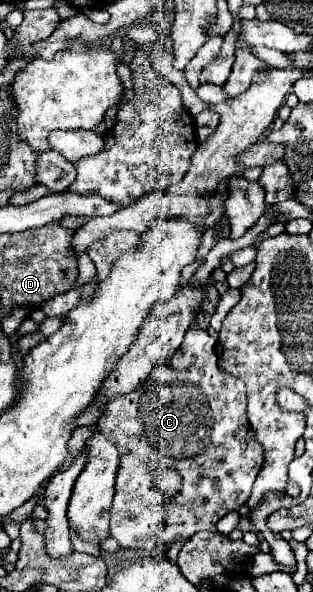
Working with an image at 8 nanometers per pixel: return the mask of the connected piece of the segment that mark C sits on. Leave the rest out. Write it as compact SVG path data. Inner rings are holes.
M192 325L186 331L182 345L176 349L168 365L150 371L144 383L132 393L118 395L106 403L98 427L120 451L120 469L116 475L116 495L110 509L110 535L128 549L158 551L168 547L176 537L190 539L198 531L216 531L216 523L230 511L246 505L258 469L262 467L264 453L250 433L248 449L248 417L246 417L246 385L242 379L226 375L216 357L216 339L202 327ZM174 469L182 477L180 493L164 497L156 487L154 471Z

